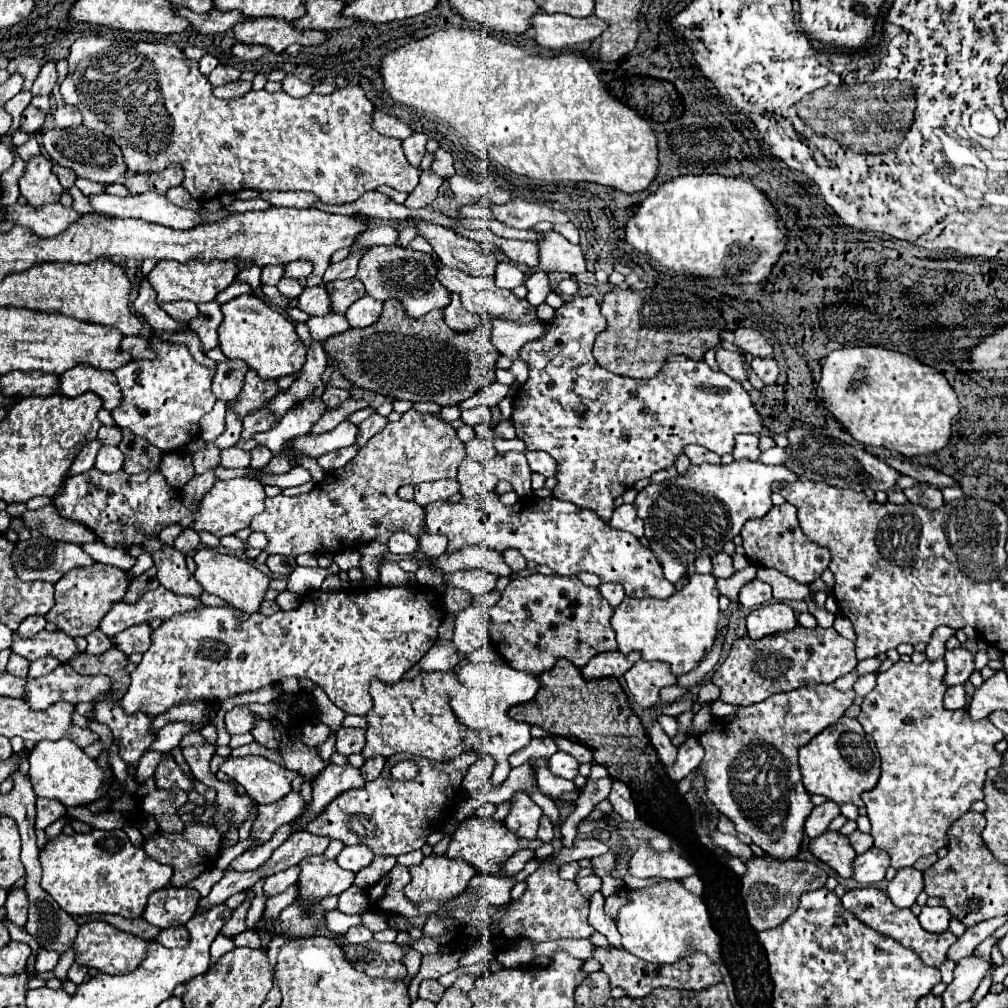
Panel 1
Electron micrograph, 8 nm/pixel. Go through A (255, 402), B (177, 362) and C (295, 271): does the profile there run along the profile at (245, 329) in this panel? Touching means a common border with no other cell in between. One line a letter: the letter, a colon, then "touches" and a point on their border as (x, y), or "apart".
A: touches (259, 375)
B: apart
C: apart

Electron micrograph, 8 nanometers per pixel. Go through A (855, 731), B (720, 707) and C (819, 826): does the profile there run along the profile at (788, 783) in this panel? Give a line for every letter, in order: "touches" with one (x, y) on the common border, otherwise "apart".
A: touches (804, 745)
B: touches (726, 715)
C: touches (804, 822)

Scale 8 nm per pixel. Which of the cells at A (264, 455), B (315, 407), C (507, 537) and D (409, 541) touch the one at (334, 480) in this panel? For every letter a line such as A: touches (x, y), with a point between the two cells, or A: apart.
A: apart
B: apart
C: touches (424, 517)
D: touches (405, 532)

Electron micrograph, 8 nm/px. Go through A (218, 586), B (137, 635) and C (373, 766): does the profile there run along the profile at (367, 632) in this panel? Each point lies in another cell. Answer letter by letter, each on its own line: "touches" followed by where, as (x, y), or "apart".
A: touches (242, 615)
B: touches (150, 643)
C: apart

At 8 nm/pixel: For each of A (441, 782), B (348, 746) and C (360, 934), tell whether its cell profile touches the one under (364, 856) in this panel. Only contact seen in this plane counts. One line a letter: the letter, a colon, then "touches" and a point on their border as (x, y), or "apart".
A: touches (363, 845)
B: apart
C: apart

